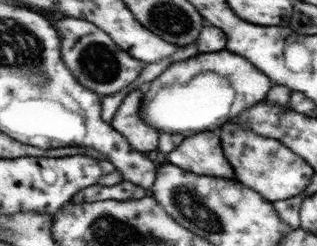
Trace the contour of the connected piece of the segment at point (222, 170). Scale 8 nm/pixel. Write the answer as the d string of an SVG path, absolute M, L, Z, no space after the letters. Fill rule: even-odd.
M212 132L194 134L166 153L168 162L202 175L232 178L234 170L228 164L220 146L220 138Z

